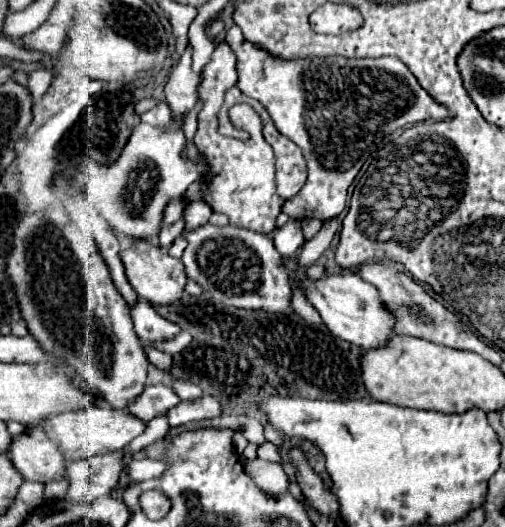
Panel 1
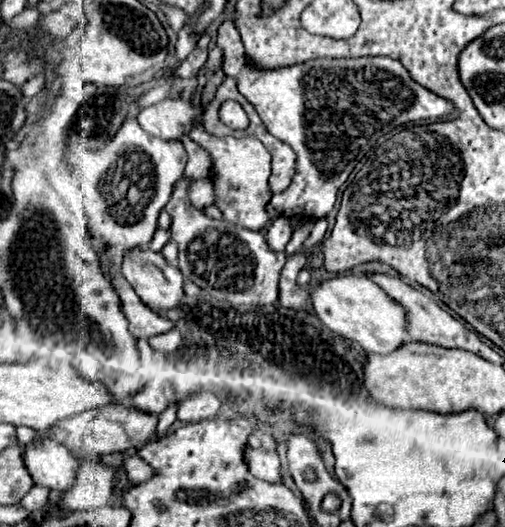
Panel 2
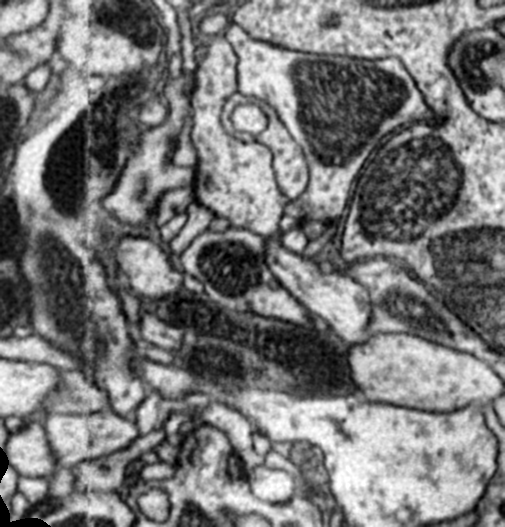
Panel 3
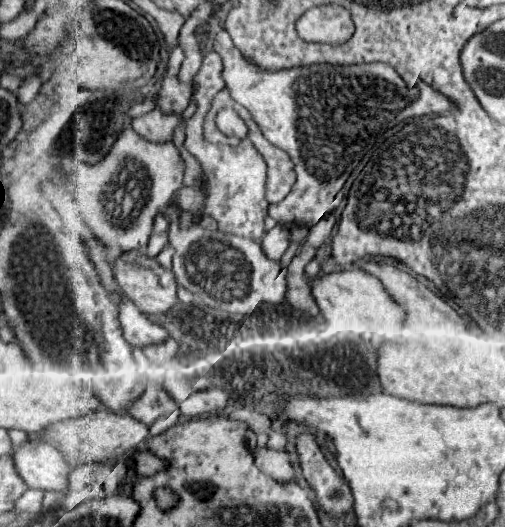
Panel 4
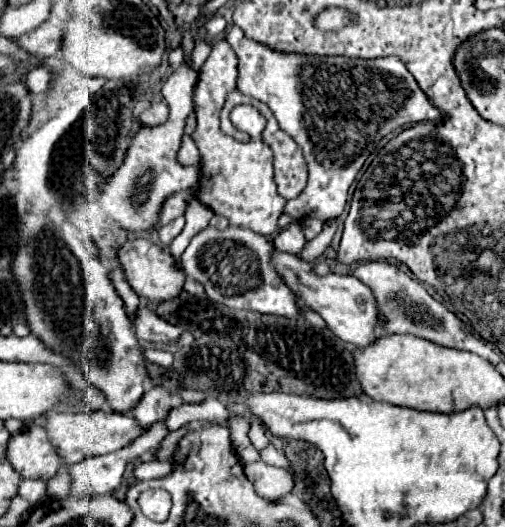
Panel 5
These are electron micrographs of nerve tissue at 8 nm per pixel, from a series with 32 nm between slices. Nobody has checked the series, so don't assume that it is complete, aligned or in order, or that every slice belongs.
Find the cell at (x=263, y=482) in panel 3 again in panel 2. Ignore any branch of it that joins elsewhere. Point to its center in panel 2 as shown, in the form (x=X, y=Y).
(x=266, y=467)

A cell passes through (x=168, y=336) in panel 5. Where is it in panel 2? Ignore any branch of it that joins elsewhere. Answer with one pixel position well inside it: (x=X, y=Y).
(x=126, y=219)

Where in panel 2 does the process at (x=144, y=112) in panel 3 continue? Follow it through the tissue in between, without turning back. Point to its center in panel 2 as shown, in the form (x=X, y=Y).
(x=170, y=120)

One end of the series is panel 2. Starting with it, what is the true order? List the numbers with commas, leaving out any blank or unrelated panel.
2, 4, 1, 5, 3

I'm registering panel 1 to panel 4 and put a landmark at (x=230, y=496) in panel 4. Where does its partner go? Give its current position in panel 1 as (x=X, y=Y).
(x=219, y=502)

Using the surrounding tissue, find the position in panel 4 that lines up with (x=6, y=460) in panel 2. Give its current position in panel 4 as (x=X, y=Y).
(x=1, y=465)

